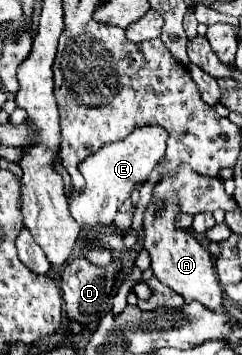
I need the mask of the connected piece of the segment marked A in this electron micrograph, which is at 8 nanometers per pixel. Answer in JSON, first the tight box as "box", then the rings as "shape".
{"box":[142,199,226,311],"shape":[[[154,199],[144,211],[144,229],[142,229],[142,243],[152,257],[154,275],[174,291],[178,291],[186,303],[200,301],[204,307],[214,311],[226,311],[222,299],[222,287],[216,281],[216,269],[212,255],[198,243],[198,239],[188,229],[176,227],[176,219],[180,217],[178,205],[174,199],[170,203],[156,205]]]}

